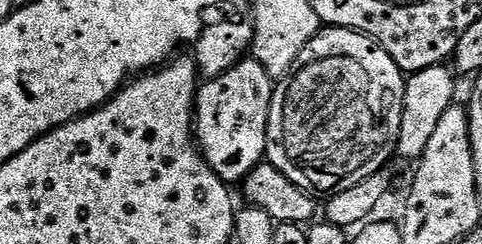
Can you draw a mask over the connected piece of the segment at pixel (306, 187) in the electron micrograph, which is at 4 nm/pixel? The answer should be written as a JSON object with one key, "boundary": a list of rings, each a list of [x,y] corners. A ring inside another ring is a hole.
{"boundary":[[[323,28],[310,40],[308,47],[304,47],[304,51],[300,51],[298,64],[293,70],[288,84],[290,86],[286,89],[286,98],[283,101],[281,98],[280,101],[280,112],[277,114],[276,119],[271,120],[268,127],[268,147],[266,148],[265,160],[269,164],[275,165],[288,179],[292,179],[292,183],[296,183],[296,187],[300,187],[305,193],[315,195],[343,193],[352,187],[356,187],[356,183],[368,179],[374,173],[381,173],[387,168],[386,164],[389,163],[390,156],[393,158],[398,151],[398,136],[402,130],[406,77],[402,72],[402,68],[392,59],[392,55],[388,55],[388,51],[384,51],[382,45],[373,41],[370,37],[365,37],[363,33],[357,33],[355,29]]]}

